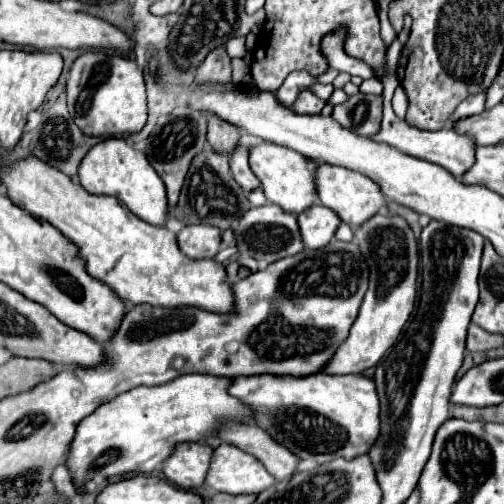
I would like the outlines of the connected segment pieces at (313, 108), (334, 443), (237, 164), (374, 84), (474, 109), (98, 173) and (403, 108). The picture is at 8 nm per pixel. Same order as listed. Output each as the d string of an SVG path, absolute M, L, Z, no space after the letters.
M302 90L300 94L298 94L298 100L290 106L290 108L294 108L294 112L298 112L298 114L320 114L320 110L324 108L324 100L320 100L320 98L316 98L310 90Z
M362 374L238 376L230 386L230 394L248 404L254 412L256 424L302 460L312 458L318 464L336 460L336 456L352 460L366 454L370 444L378 440L380 402L374 380Z
M238 144L238 148L234 148L232 156L230 156L230 170L232 170L232 176L234 180L246 190L254 190L260 186L260 180L254 176L254 172L250 170L250 164L248 164L248 158L250 158L250 150L242 144Z
M378 78L364 80L360 84L360 92L364 92L364 94L382 94L382 82Z
M486 92L482 94L474 94L474 96L468 96L452 114L452 120L460 120L460 118L466 118L466 116L474 116L474 114L480 114L484 110L484 104L486 104Z
M106 138L90 148L78 166L78 180L80 184L92 194L108 194L122 200L130 212L138 218L148 220L150 224L164 224L166 222L166 188L160 176L154 172L146 154L136 150L124 138Z
M399 85L394 92L391 102L395 114L401 119L405 119L408 108L408 99L405 94L405 90Z

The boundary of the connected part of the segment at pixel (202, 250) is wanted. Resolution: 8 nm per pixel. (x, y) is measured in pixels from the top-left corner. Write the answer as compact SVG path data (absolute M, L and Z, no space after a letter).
M206 224L184 226L178 232L178 246L190 260L214 258L220 250L220 230Z

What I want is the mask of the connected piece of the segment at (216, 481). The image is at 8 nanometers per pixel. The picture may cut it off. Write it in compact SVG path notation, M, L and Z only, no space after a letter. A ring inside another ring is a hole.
M222 442L214 450L206 484L226 494L260 494L274 488L276 480L256 456L242 452L242 448L230 442Z

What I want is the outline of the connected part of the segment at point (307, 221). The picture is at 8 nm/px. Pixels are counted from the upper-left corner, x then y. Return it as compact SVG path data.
M314 206L310 208L310 212L302 212L298 216L298 226L300 226L304 248L312 250L312 248L326 246L332 240L338 224L340 218L330 208Z

